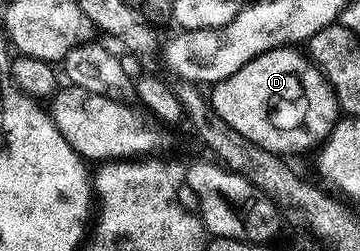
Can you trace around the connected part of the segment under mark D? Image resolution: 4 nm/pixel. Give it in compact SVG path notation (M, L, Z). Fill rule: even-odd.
M291 44L249 60L245 68L237 68L233 76L214 83L210 90L215 114L229 128L241 132L245 140L274 154L292 156L302 150L314 151L326 142L341 117L339 101L327 78L302 49Z

